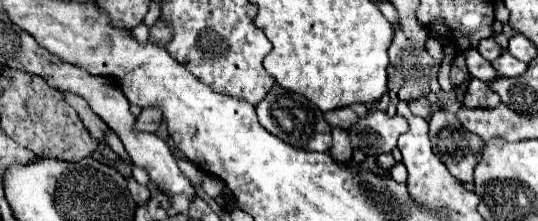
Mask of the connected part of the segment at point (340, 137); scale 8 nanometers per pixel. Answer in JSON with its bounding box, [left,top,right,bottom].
[330,128,352,164]

